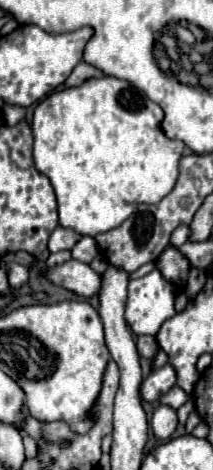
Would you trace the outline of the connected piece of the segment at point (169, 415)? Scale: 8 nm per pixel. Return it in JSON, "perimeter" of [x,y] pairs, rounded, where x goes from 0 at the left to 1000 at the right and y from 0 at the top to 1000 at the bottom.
{"perimeter":[[[746,860],[709,898],[718,898],[728,928],[756,936],[784,936],[831,911],[831,872],[784,864],[784,860]]]}

